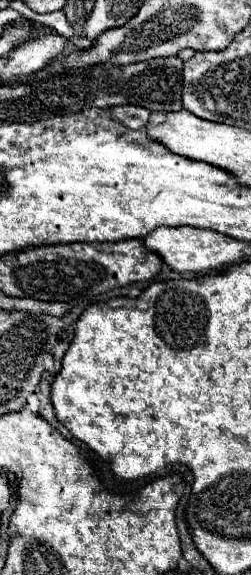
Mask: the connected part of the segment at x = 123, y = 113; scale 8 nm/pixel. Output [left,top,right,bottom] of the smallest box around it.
[110,106,150,130]

